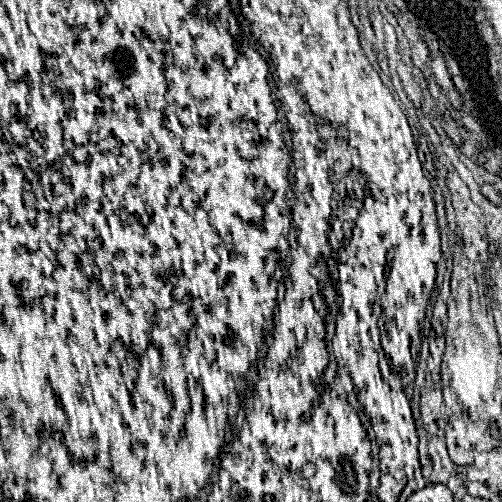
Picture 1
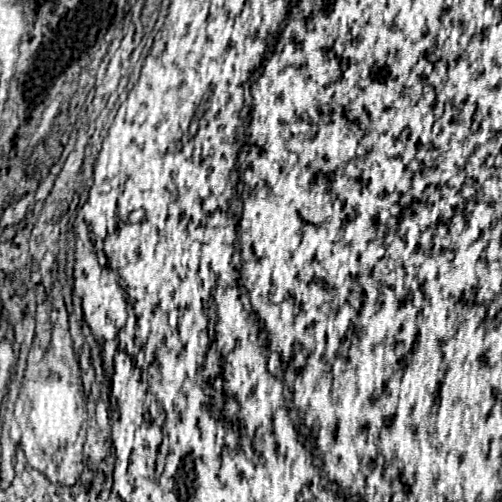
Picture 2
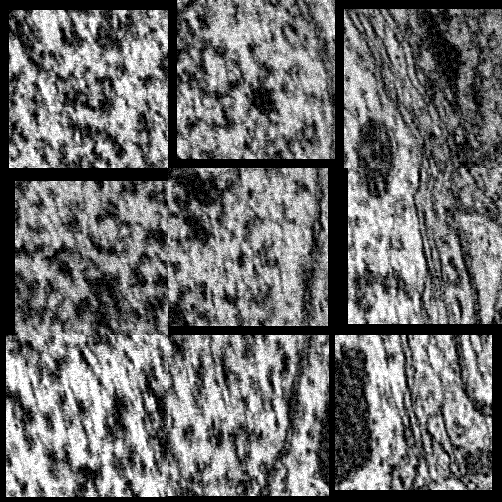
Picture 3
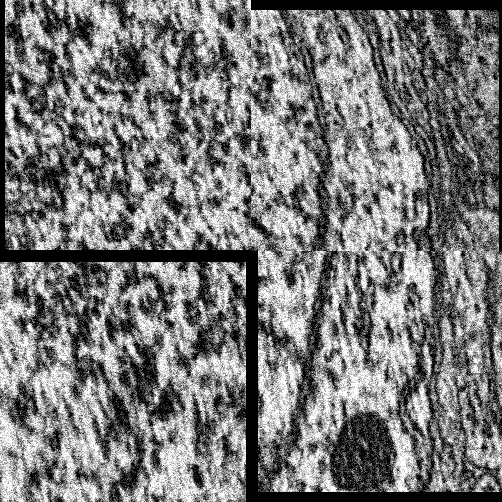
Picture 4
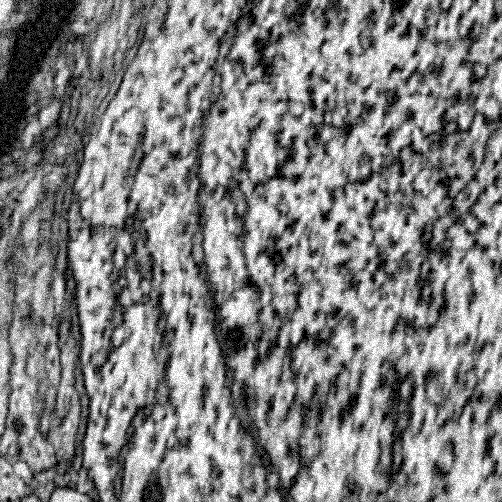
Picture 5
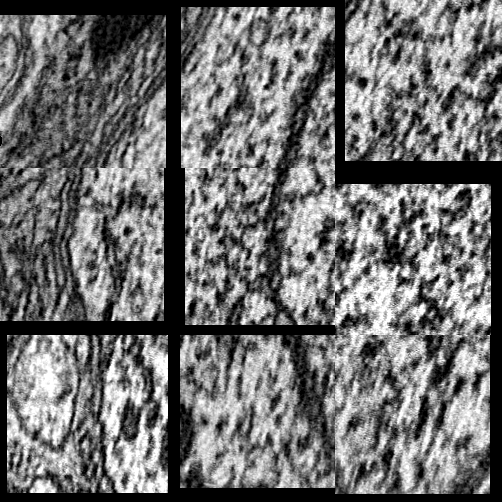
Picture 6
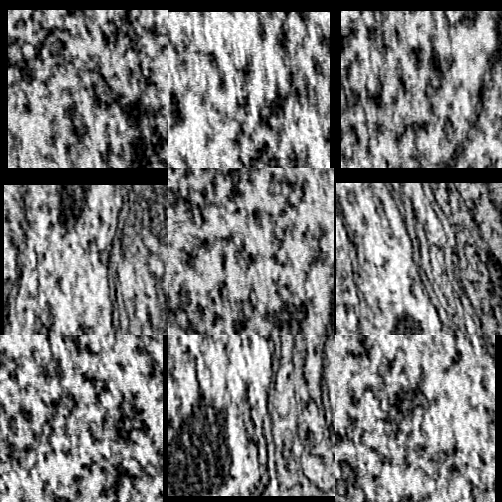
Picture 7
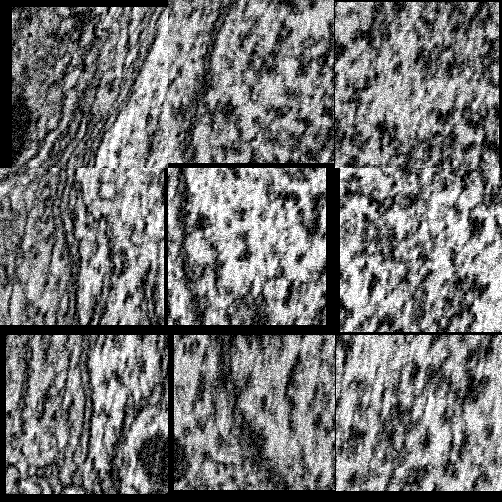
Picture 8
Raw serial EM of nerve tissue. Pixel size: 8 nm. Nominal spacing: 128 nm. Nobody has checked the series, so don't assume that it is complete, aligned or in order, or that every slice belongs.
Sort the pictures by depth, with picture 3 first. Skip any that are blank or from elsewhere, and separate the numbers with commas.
3, 7, 4, 8, 5, 1, 2, 6

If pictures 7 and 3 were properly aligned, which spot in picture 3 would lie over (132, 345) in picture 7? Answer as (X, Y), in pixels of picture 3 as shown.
(93, 33)

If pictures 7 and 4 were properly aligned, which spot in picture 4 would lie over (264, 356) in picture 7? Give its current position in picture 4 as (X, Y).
(423, 347)

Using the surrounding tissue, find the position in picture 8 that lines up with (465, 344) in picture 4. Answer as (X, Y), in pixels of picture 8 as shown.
(58, 346)

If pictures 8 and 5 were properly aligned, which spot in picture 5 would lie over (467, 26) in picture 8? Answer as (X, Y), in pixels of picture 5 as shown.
(471, 24)

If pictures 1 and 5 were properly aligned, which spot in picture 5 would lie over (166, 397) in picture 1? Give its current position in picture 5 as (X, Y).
(335, 397)

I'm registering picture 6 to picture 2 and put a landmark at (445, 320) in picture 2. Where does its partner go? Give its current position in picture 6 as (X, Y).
(427, 337)

